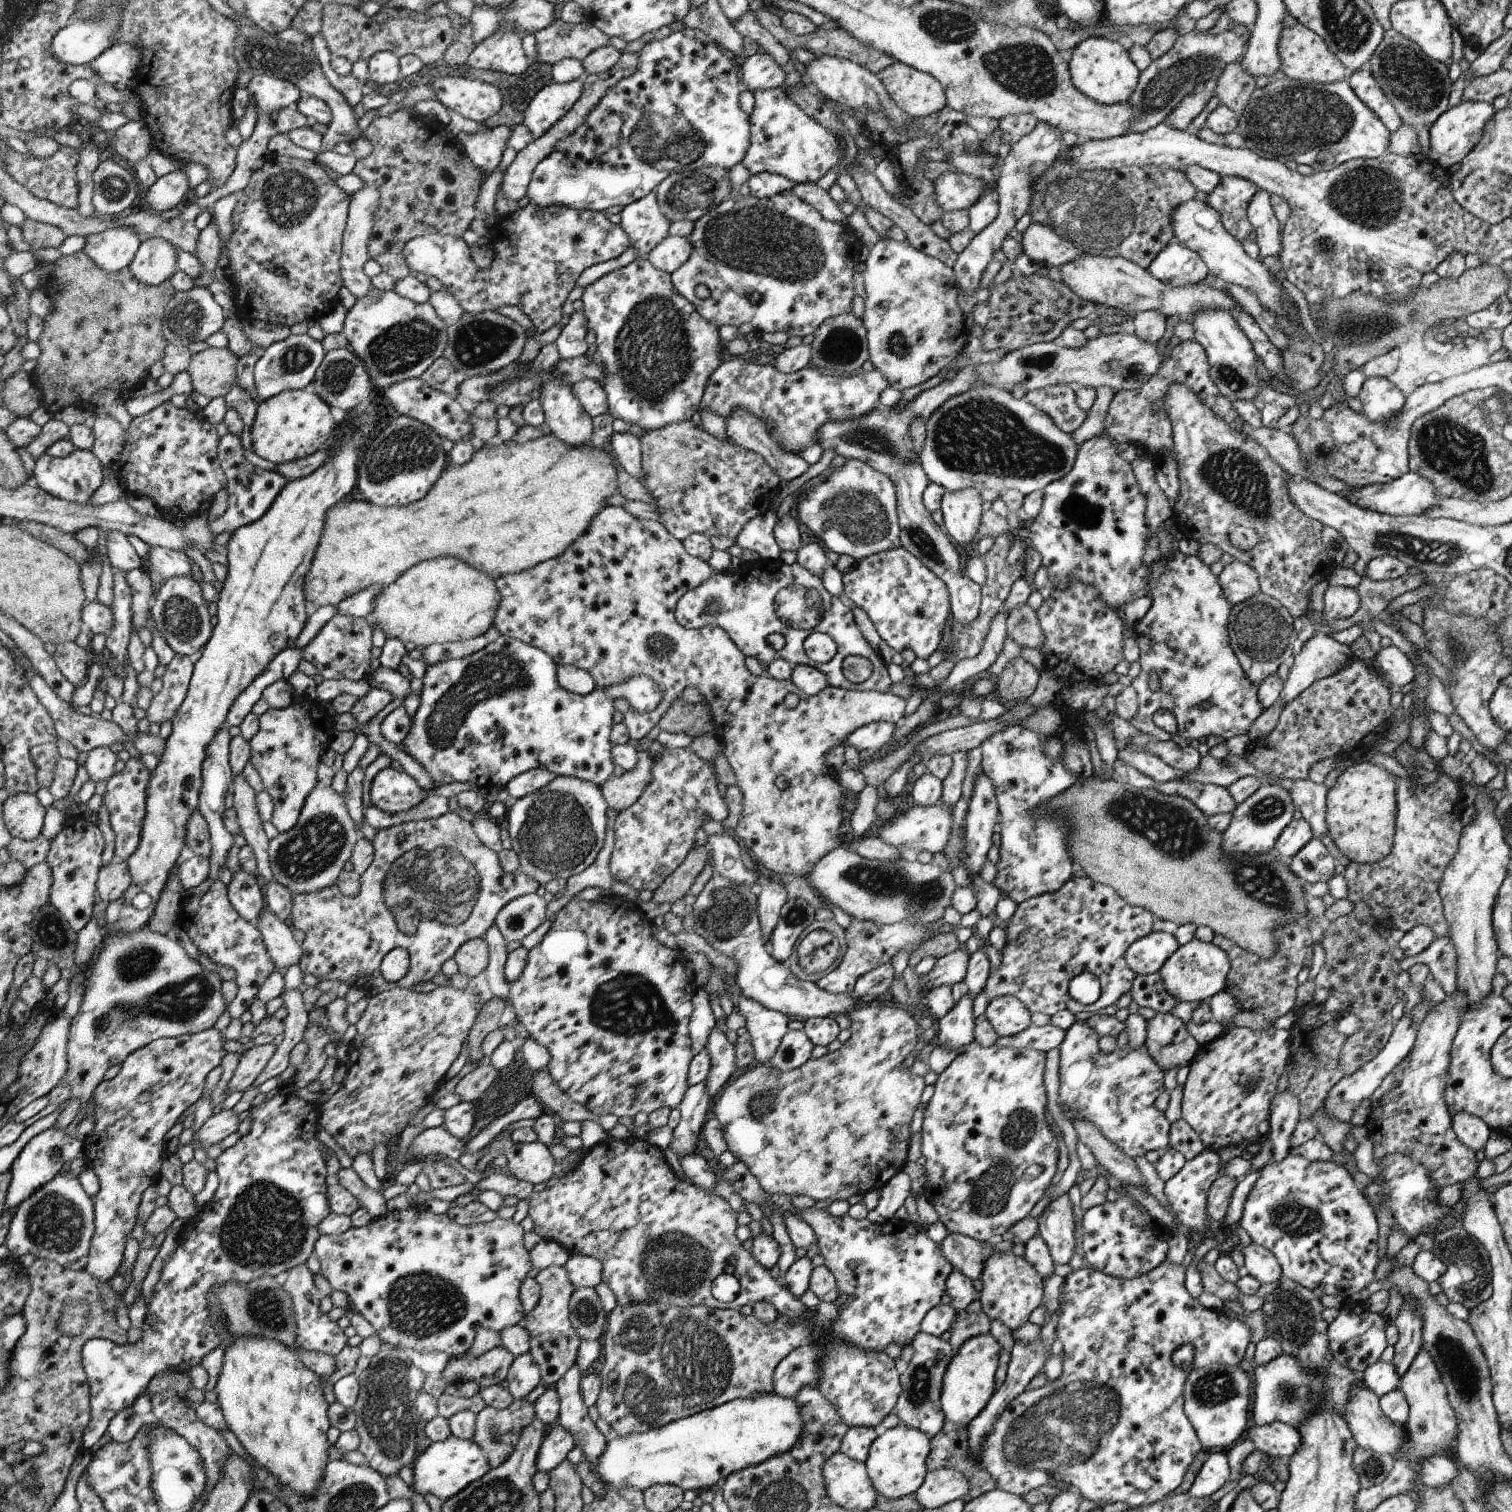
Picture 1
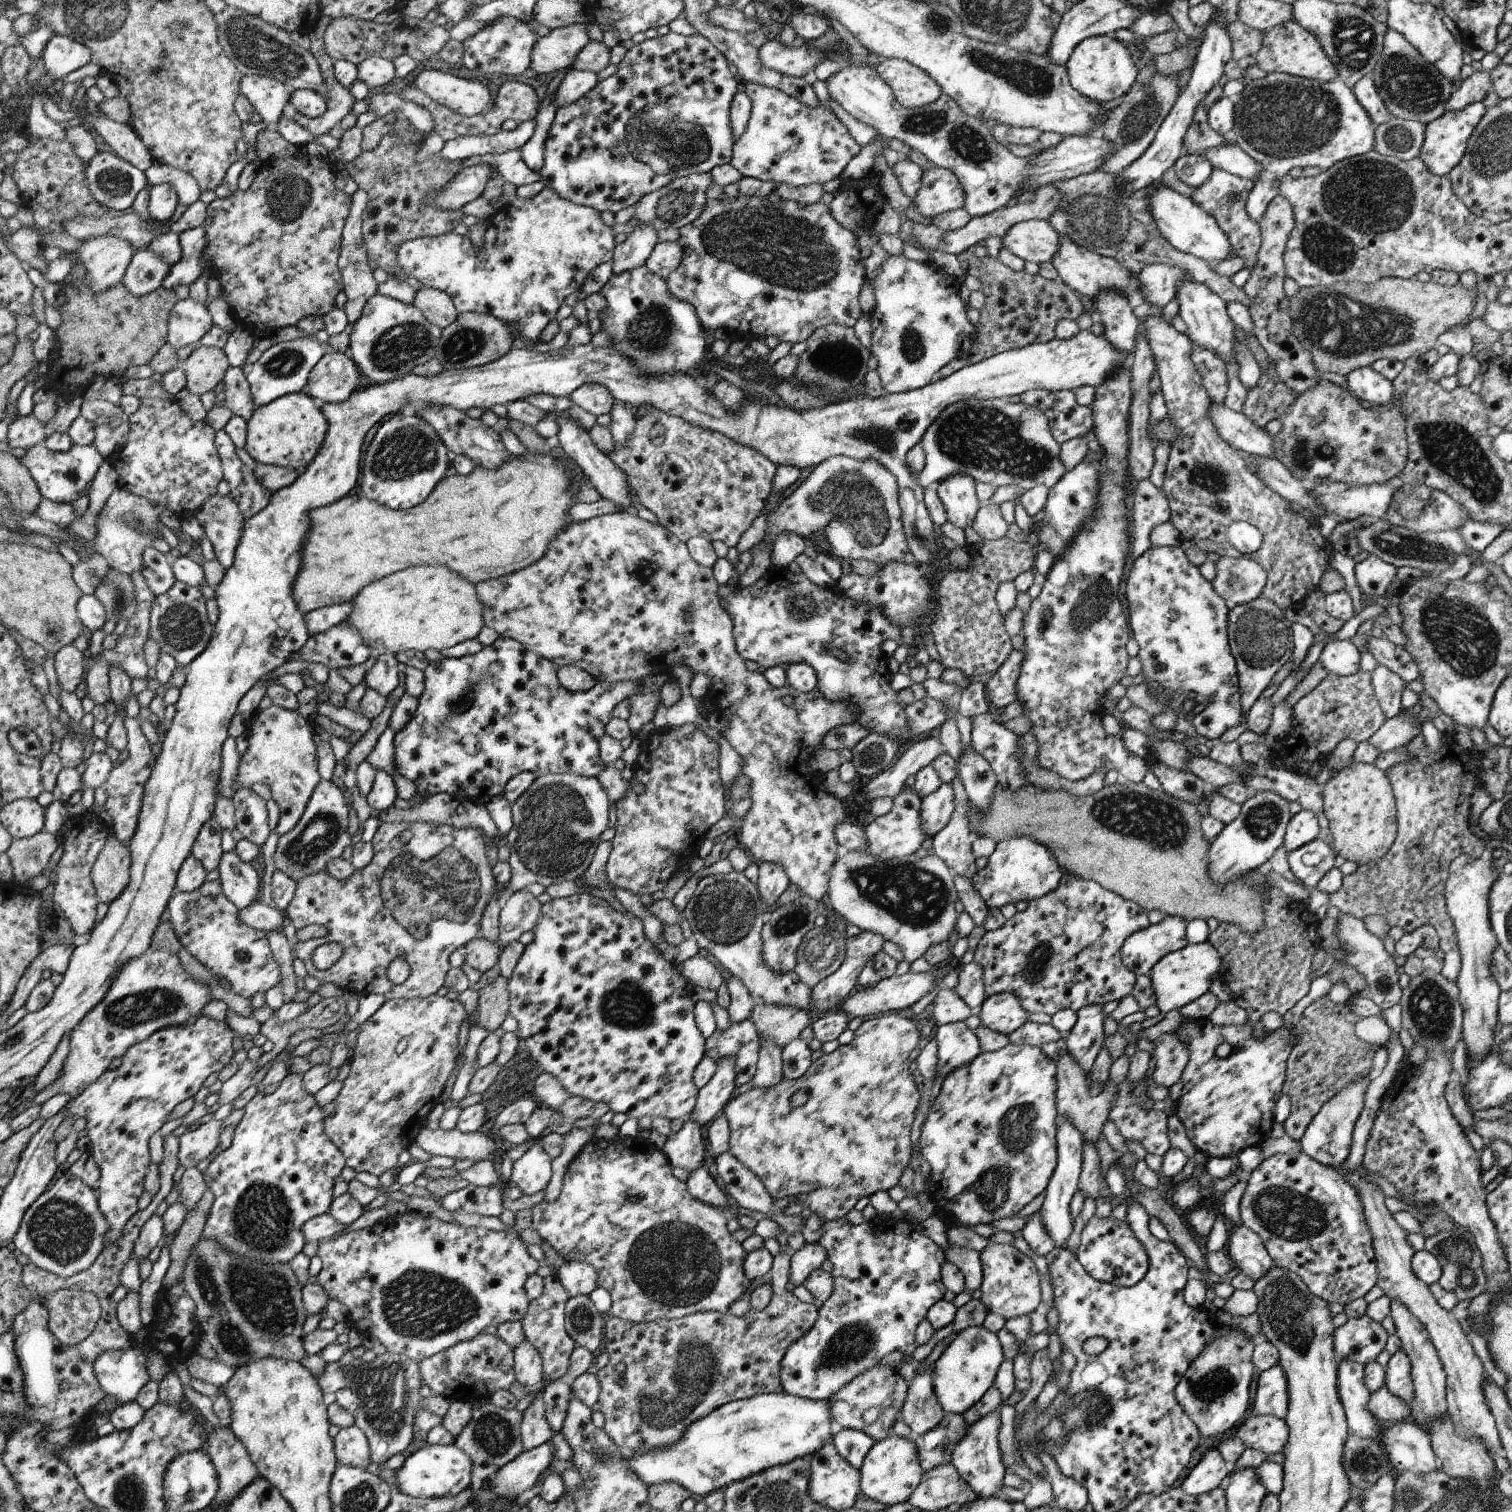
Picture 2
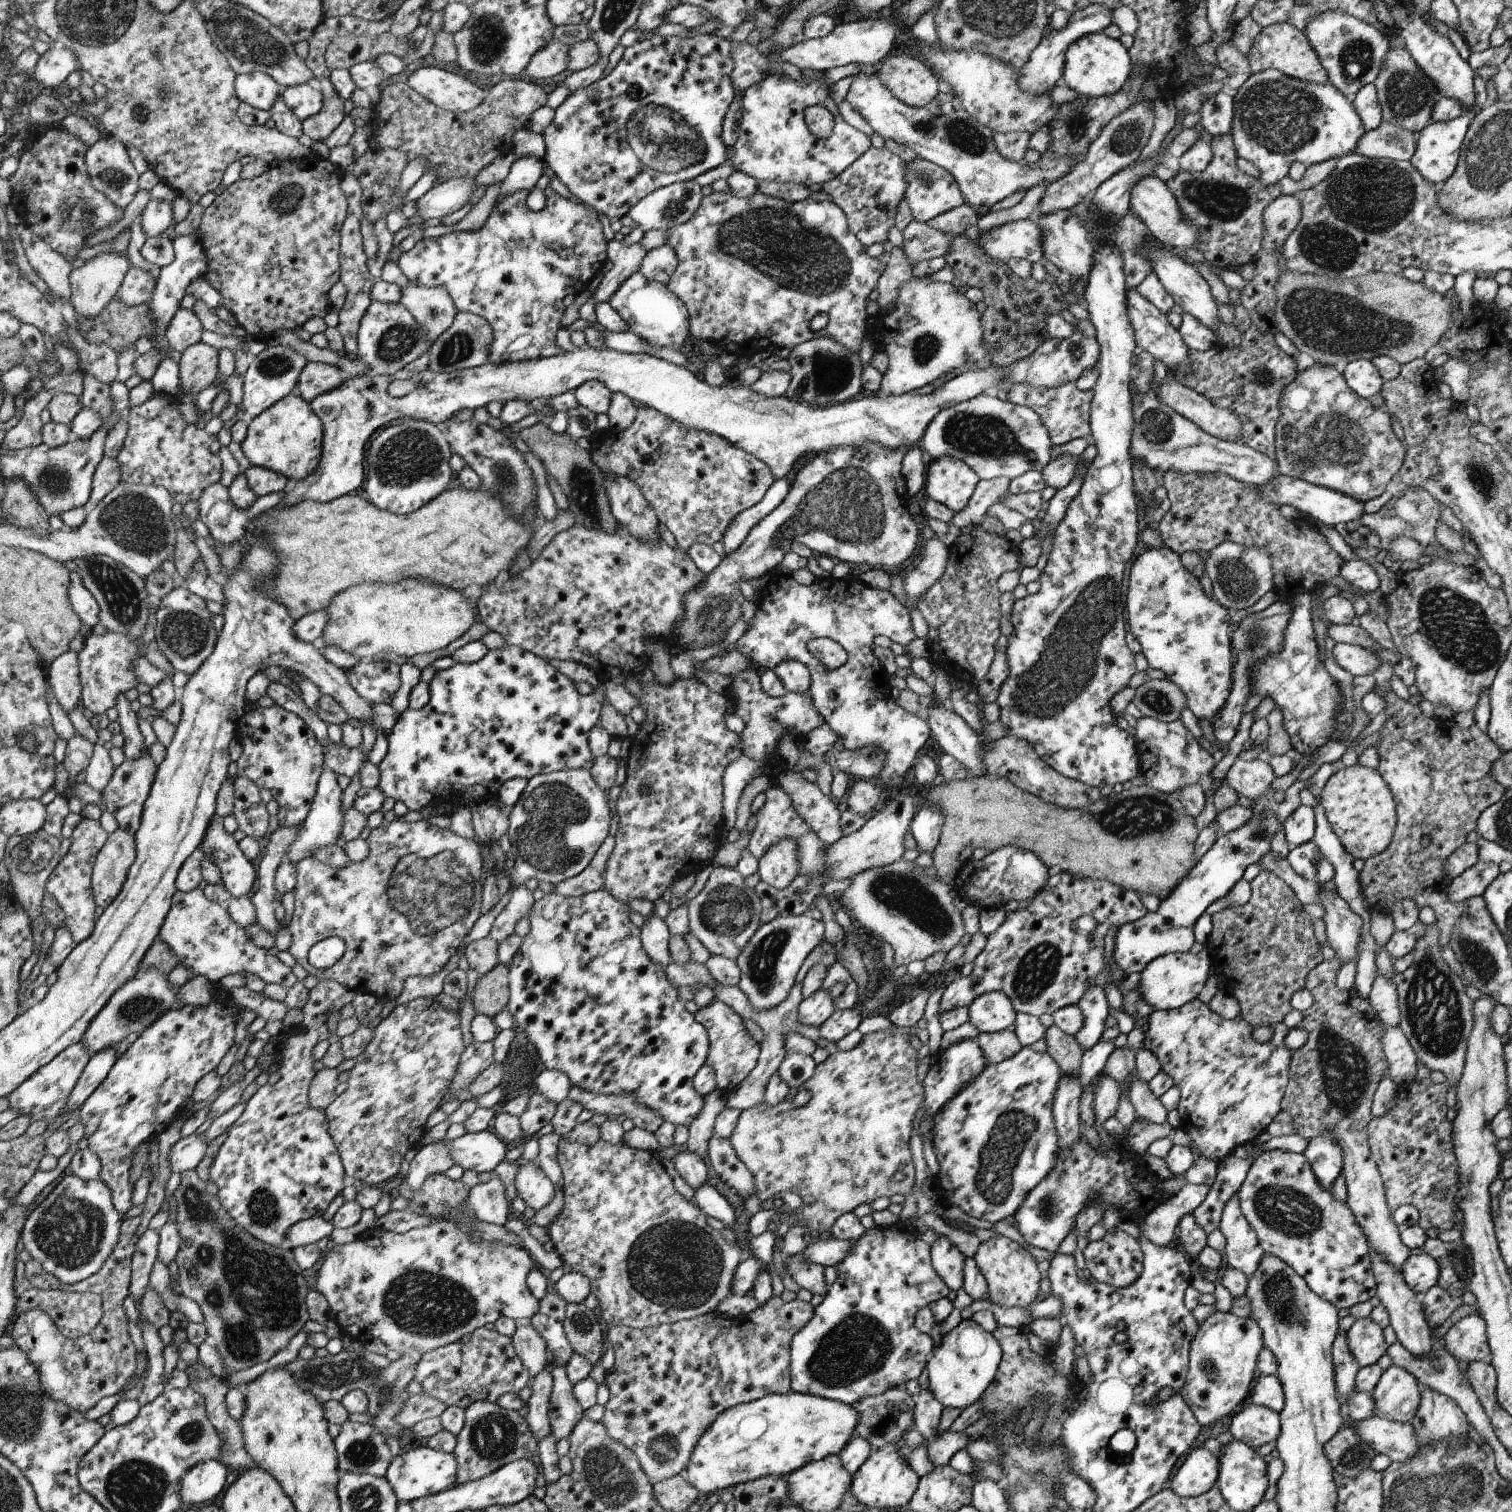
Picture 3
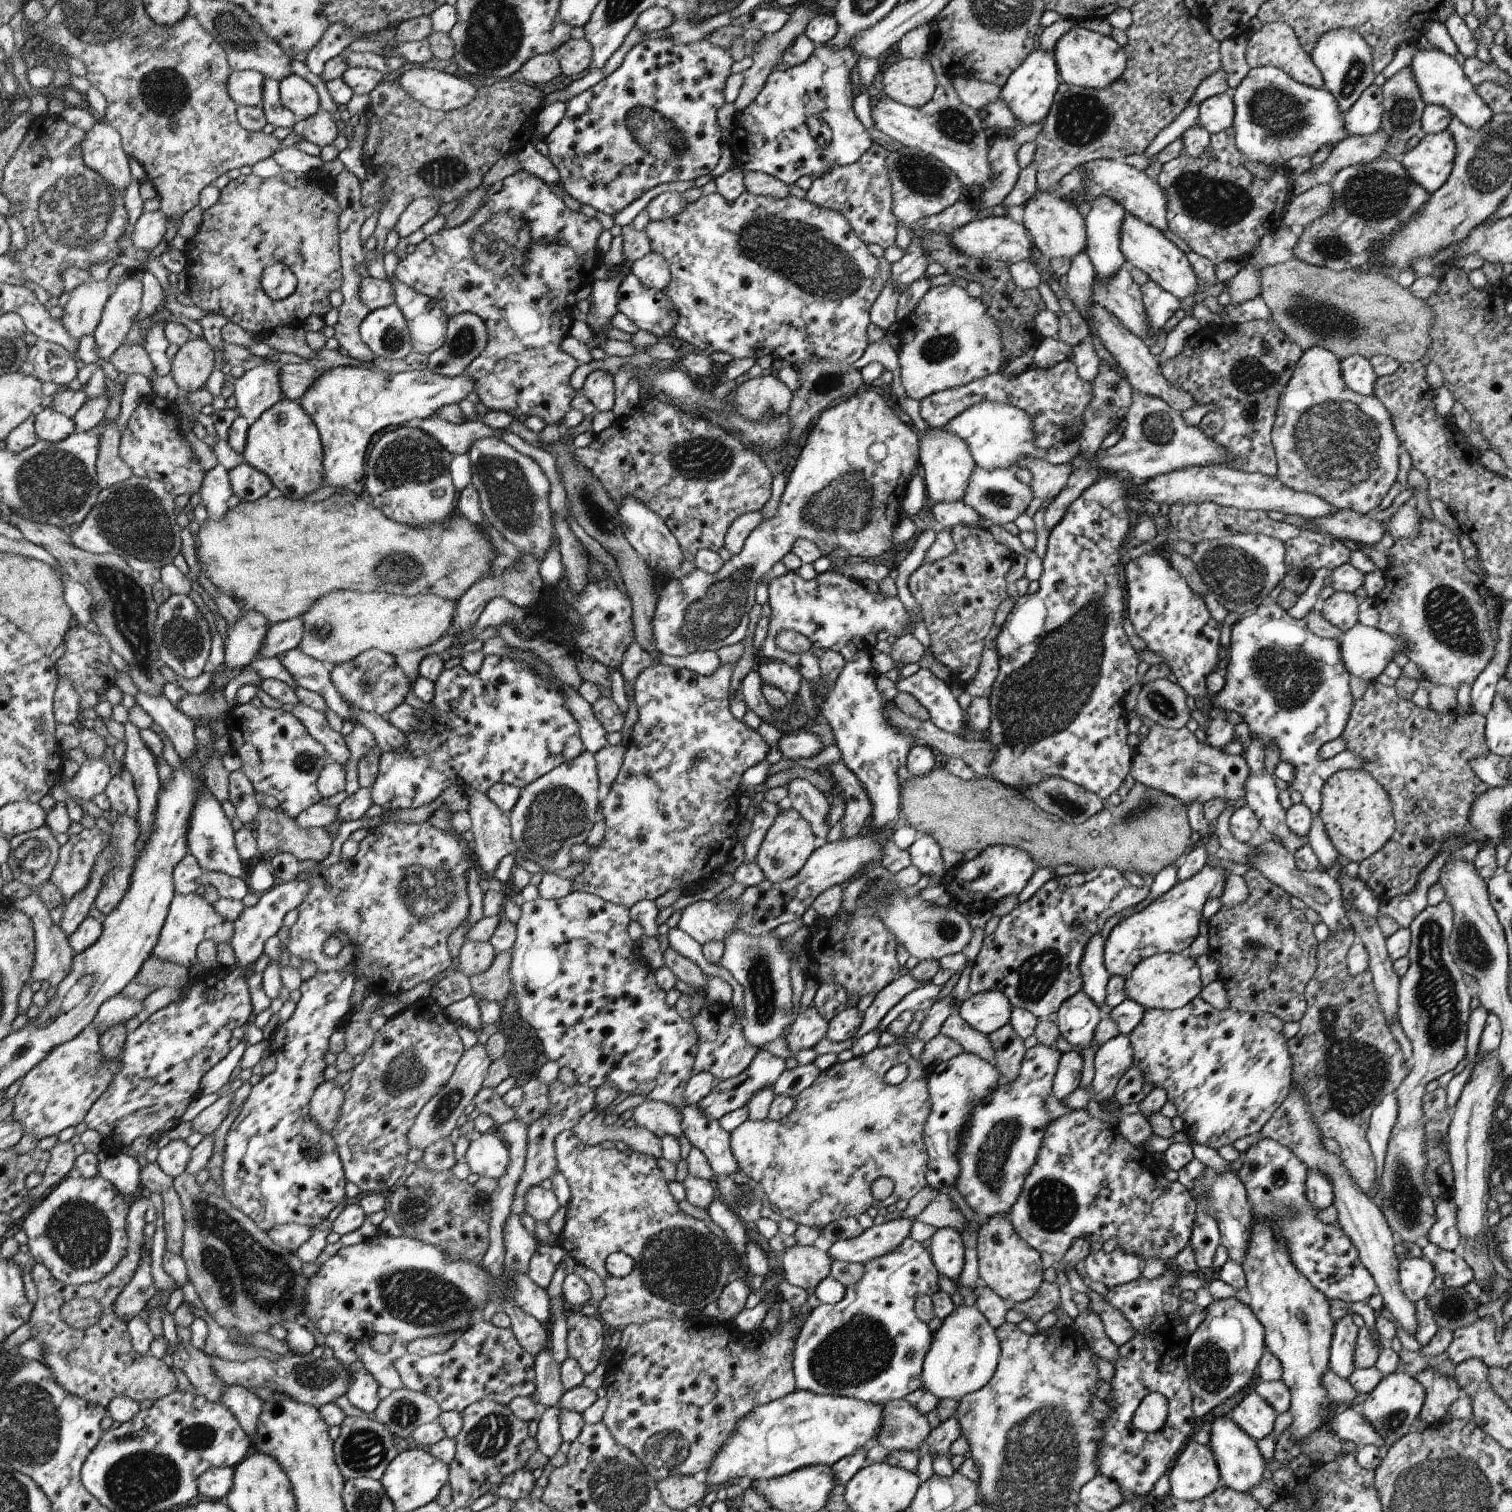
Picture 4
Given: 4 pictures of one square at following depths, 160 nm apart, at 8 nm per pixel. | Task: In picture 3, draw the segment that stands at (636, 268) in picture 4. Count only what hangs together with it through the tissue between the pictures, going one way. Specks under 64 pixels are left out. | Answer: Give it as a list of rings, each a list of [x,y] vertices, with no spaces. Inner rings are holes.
[[[666,244],[647,252],[639,272],[646,275],[648,279],[667,286],[677,269],[679,269],[679,260],[675,248]]]

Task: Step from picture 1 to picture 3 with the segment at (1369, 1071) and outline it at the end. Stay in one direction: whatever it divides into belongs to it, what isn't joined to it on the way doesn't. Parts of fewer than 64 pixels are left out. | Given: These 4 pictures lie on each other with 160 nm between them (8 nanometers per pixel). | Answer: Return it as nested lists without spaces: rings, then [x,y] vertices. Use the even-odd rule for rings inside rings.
[[[1332,1132],[1310,1138],[1304,1154],[1324,1190],[1331,1190],[1334,1181],[1340,1176],[1344,1162],[1342,1148],[1332,1138]]]

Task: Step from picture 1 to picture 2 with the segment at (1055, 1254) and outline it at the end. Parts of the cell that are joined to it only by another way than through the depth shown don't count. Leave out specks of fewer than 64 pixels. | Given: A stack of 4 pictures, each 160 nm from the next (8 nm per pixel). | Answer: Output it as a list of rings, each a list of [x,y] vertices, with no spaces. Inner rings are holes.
[[[1066,1118],[1057,1126],[1056,1141],[1057,1166],[1045,1189],[1046,1198],[1044,1198],[1044,1204],[1042,1204],[1038,1214],[1040,1214],[1040,1220],[1044,1224],[1046,1234],[1052,1238],[1054,1246],[1062,1250],[1062,1248],[1066,1248],[1066,1242],[1074,1230],[1074,1219],[1072,1219],[1072,1214],[1070,1214],[1070,1202],[1072,1202],[1072,1198],[1076,1193],[1082,1172],[1085,1142],[1080,1136],[1080,1132],[1074,1128],[1074,1124],[1070,1124],[1070,1120],[1066,1120]]]

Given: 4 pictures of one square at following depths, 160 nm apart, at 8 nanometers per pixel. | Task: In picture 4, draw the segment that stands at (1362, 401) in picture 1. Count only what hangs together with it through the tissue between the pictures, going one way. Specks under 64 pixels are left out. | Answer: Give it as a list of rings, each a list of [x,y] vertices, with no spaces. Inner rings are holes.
[[[1352,355],[1341,361],[1341,375],[1345,385],[1361,395],[1372,395],[1377,376],[1369,359]]]

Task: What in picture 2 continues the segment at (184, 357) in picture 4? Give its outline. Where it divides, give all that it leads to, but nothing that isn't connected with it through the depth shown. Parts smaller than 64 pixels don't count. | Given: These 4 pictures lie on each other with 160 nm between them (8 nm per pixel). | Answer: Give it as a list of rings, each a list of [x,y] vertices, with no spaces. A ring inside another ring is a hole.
[[[200,346],[182,362],[186,374],[185,389],[201,396],[214,388],[226,377],[230,362],[223,350],[215,347]]]

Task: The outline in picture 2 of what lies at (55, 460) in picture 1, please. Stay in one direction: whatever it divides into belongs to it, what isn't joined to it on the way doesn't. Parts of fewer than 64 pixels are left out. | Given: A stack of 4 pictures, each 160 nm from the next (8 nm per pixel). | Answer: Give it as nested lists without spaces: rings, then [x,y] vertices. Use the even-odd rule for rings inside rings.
[[[41,443],[32,449],[27,449],[26,454],[19,460],[28,468],[41,497],[48,498],[52,502],[71,504],[78,498],[89,494],[105,458],[93,445],[80,446],[74,444],[68,452],[53,452]]]

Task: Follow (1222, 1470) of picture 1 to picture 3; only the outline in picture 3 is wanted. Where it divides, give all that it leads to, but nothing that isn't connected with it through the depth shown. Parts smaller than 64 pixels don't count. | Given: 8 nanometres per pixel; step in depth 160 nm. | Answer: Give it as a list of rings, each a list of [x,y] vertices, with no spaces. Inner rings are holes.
[[[1206,1447],[1196,1448],[1172,1478],[1171,1490],[1180,1497],[1197,1497],[1207,1493],[1218,1480],[1219,1458]]]

